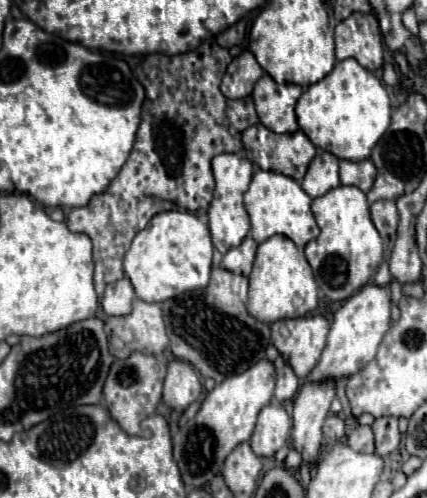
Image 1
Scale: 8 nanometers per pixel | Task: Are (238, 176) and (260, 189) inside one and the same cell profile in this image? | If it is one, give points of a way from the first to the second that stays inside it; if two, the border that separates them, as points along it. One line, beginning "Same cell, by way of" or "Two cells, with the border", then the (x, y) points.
Two cells, with the border (250, 235), (250, 220), (249, 215), (245, 210), (244, 195), (245, 192), (249, 189), (255, 168)

